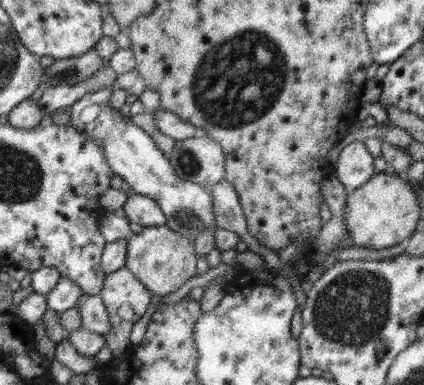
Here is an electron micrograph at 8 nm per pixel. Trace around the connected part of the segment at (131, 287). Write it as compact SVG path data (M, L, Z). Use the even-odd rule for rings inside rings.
M124 266L116 270L116 272L111 272L105 276L103 287L98 295L103 300L109 314L111 331L104 334L104 337L107 340L106 346L110 348L113 354L113 369L117 369L118 363L123 358L125 350L131 344L130 333L132 332L132 326L146 314L146 310L148 310L148 306L150 306L150 302L152 302L151 298L154 294L134 276L131 270L128 270L128 268Z

